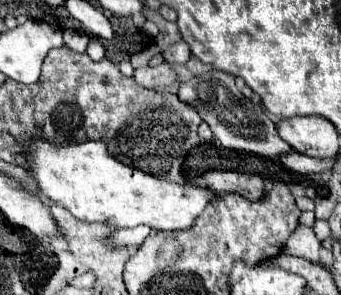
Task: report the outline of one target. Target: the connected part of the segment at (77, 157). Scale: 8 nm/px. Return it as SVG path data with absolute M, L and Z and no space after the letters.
M37 140L27 160L31 164L29 172L37 178L43 194L85 222L105 222L119 228L147 224L165 232L187 230L195 224L195 218L205 210L207 202L217 200L217 194L205 186L177 184L121 164L107 154L103 142L57 146L47 140Z

